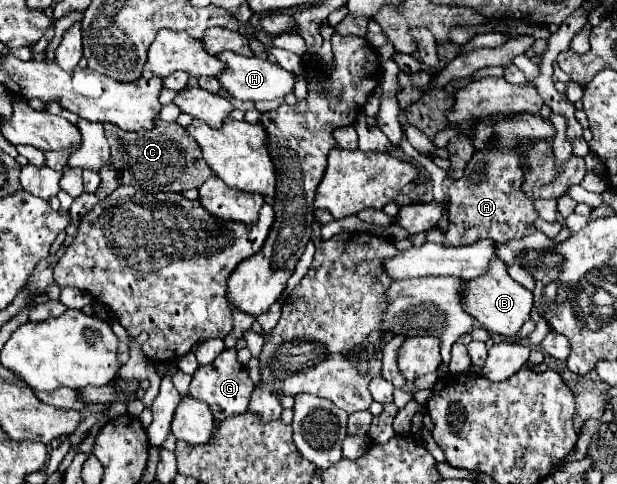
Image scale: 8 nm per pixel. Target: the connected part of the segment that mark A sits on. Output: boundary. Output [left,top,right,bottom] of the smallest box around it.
[446,115,554,245]

